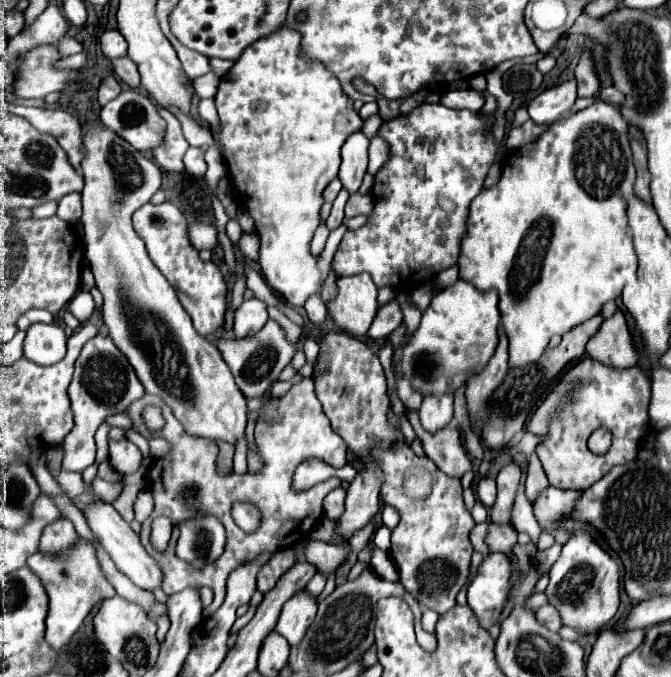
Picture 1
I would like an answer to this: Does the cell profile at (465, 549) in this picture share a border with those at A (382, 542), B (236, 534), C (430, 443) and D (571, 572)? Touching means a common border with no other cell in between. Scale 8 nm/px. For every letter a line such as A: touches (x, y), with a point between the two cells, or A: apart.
A: touches (390, 541)
B: touches (326, 415)
C: touches (440, 469)
D: apart

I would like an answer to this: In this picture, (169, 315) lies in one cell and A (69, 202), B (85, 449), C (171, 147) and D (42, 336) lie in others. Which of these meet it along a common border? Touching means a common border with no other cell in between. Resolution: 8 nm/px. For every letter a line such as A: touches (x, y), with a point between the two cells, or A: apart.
A: touches (81, 207)
B: touches (127, 360)
C: touches (156, 163)
D: apart

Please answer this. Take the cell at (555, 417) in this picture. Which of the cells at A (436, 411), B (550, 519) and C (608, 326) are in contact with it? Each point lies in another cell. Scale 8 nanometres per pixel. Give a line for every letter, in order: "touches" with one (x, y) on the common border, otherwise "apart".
A: apart
B: touches (565, 489)
C: touches (608, 365)

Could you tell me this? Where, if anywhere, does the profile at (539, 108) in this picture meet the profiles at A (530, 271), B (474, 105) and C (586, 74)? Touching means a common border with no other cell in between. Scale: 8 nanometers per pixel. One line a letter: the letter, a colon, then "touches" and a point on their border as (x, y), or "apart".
A: touches (557, 119)
B: apart
C: touches (576, 87)

